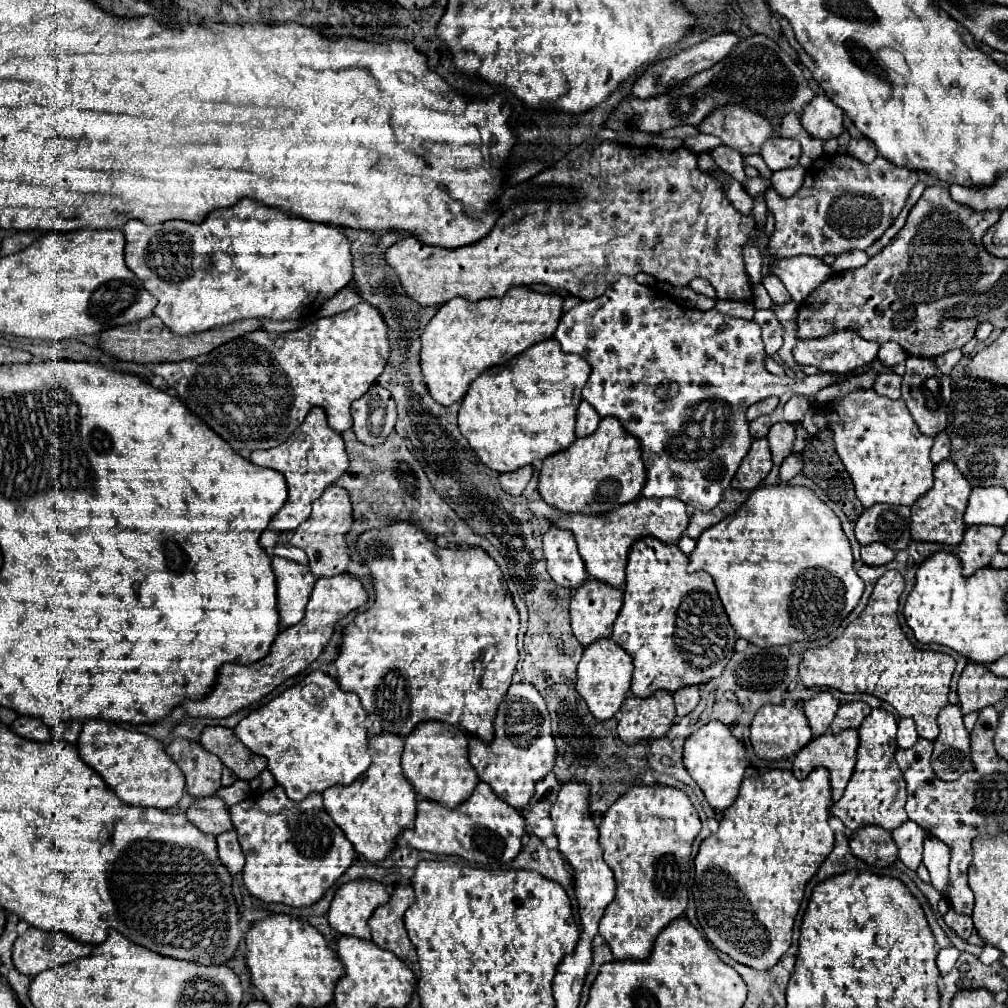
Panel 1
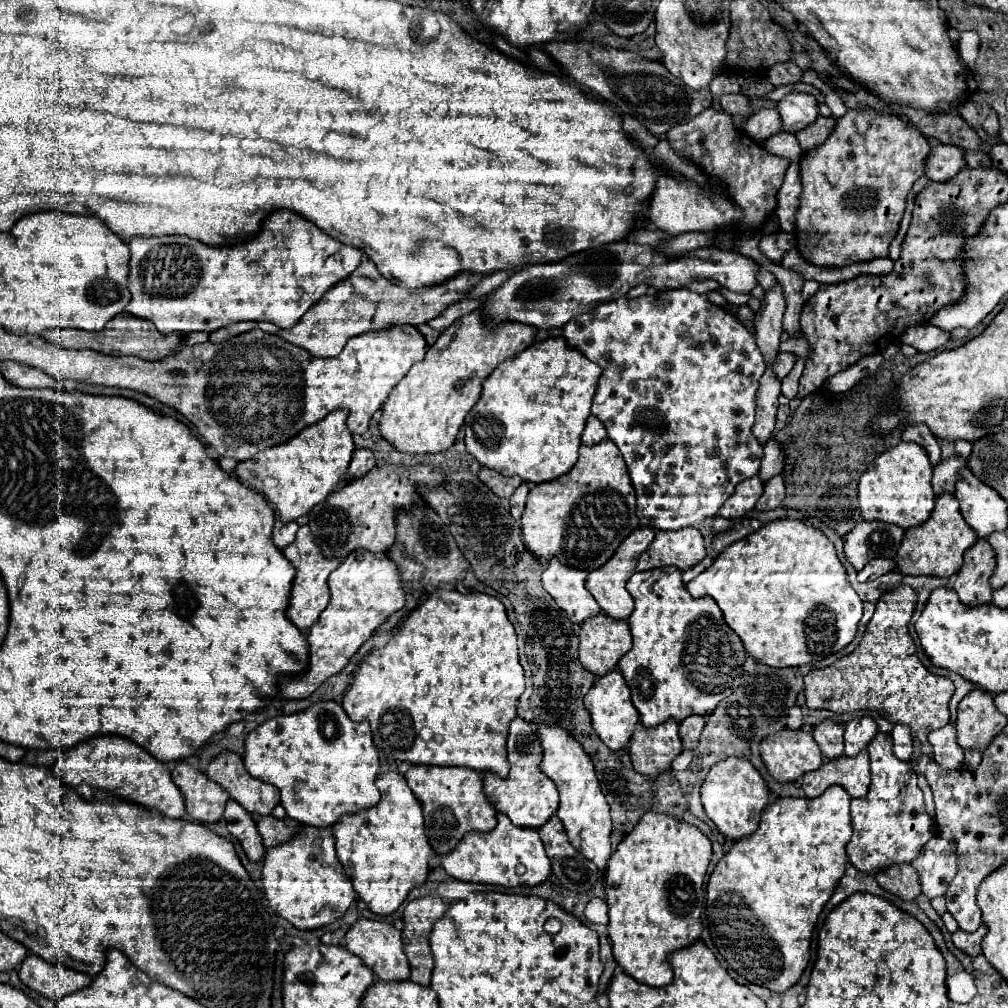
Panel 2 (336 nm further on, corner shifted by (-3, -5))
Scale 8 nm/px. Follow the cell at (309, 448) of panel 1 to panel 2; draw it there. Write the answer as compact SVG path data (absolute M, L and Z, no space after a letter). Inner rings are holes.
M333 410L321 422L307 426L307 430L299 432L285 444L277 444L255 454L251 460L239 462L235 470L239 480L245 486L261 492L279 512L283 524L305 516L315 504L323 502L347 474L355 444L345 426L345 418L347 410Z

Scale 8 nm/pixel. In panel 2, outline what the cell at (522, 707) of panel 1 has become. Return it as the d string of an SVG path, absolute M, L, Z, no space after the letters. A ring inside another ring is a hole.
M515 718L509 724L509 738L507 738L507 760L511 764L511 772L507 778L499 778L493 772L485 774L483 780L483 790L487 794L487 800L493 804L497 812L503 812L511 818L515 826L525 826L525 828L541 828L555 812L557 812L557 788L555 784L541 772L541 744L539 744L539 734L537 728L523 720Z

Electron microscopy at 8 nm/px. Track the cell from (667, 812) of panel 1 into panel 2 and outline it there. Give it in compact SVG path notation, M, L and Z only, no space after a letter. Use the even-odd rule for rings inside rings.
M645 812L633 832L629 832L613 856L605 876L605 900L609 904L609 938L617 964L635 980L649 986L665 986L673 978L667 956L699 940L701 904L705 900L703 878L711 860L711 840L693 824L677 820L669 814Z

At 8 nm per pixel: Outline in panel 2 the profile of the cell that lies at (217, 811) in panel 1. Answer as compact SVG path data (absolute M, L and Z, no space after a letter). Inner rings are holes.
M251 814L255 824L257 824L257 830L263 838L263 844L269 848L269 846L277 846L277 844L283 844L285 840L289 840L293 836L293 832L297 832L297 822L291 820L291 818L275 818L275 816L255 816Z

